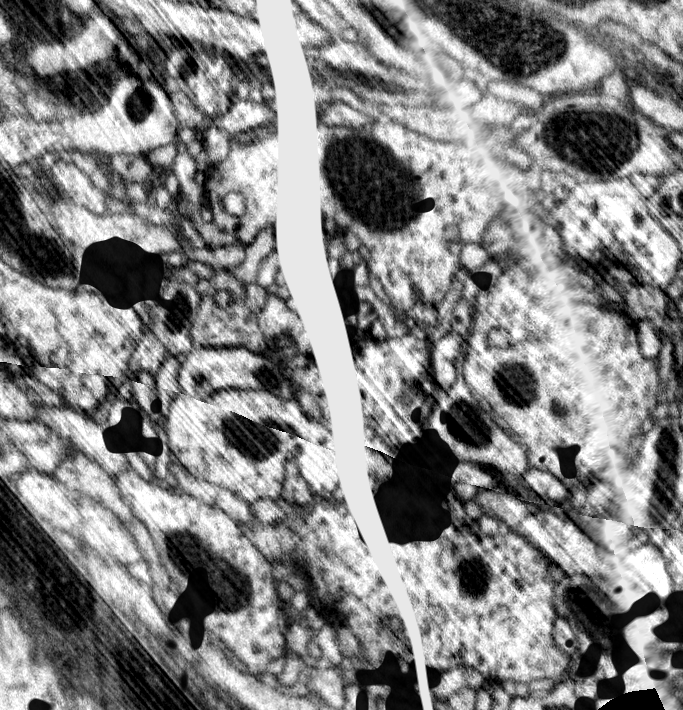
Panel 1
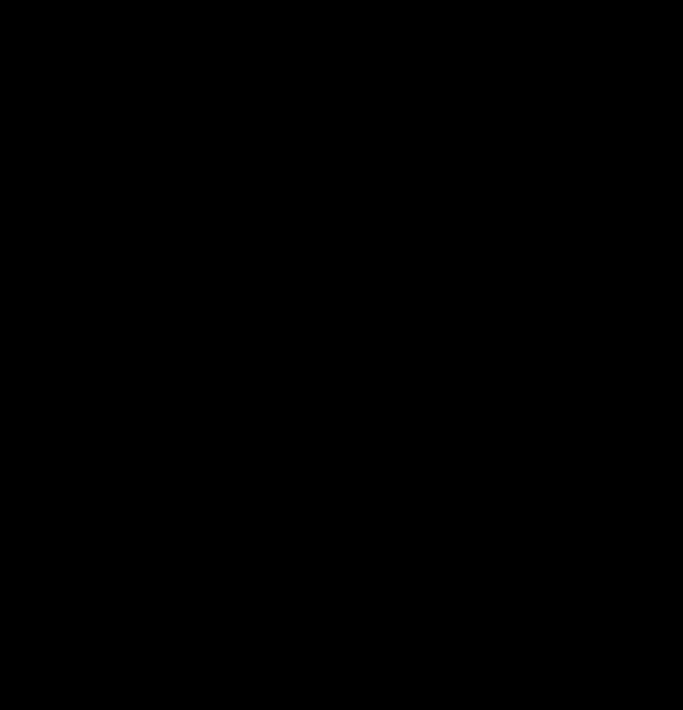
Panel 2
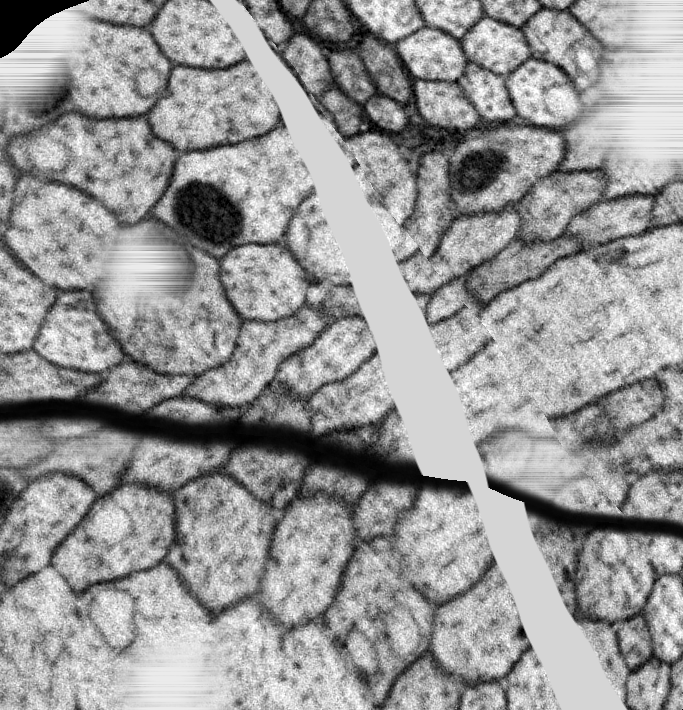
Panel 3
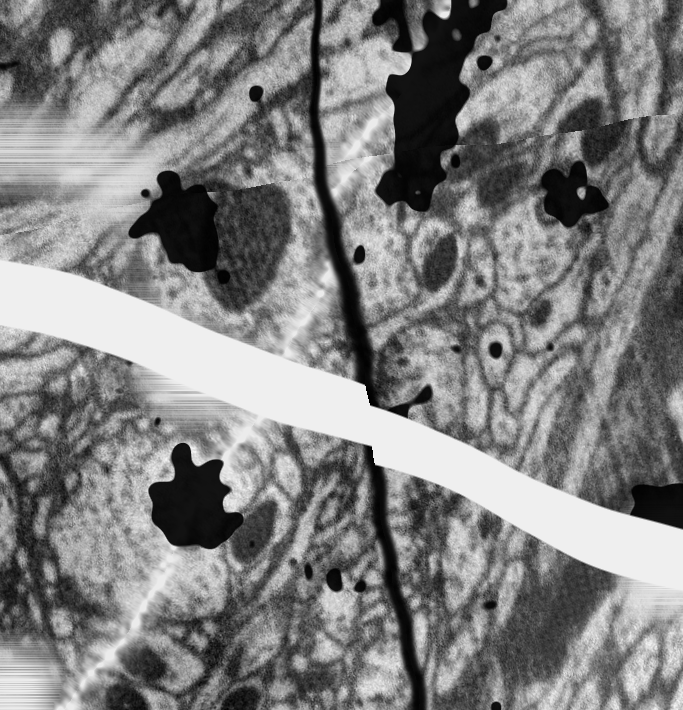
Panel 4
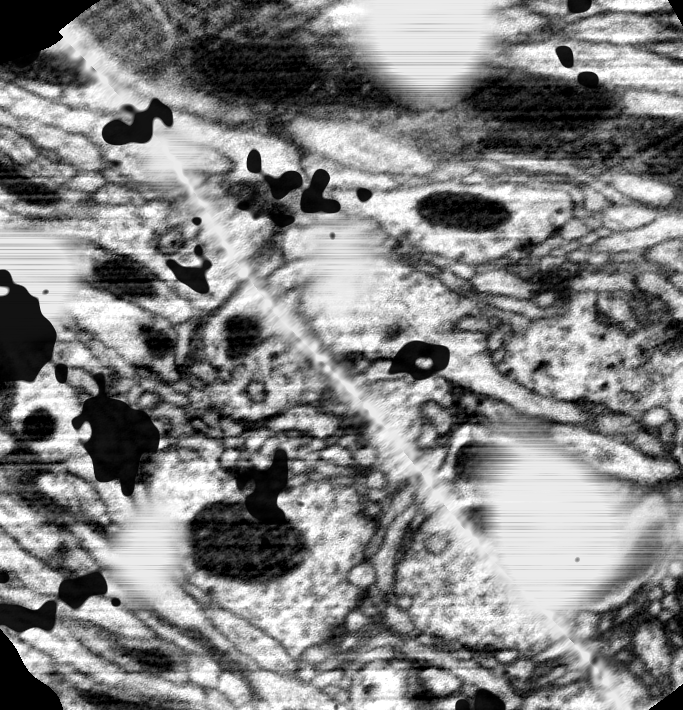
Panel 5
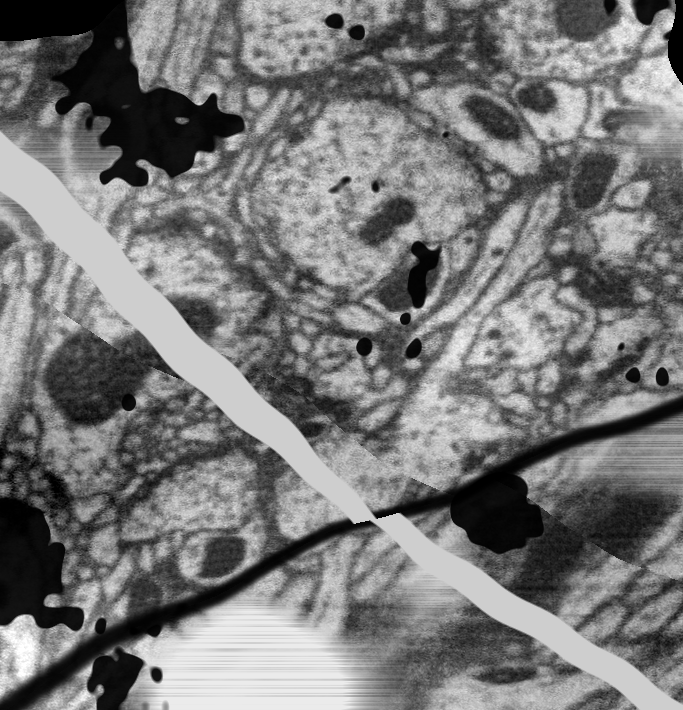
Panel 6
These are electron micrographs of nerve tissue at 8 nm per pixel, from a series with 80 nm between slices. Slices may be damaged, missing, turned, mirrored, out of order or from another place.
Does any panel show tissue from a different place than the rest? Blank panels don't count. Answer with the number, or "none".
3

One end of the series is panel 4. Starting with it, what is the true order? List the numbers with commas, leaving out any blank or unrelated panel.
4, 6, 5, 1

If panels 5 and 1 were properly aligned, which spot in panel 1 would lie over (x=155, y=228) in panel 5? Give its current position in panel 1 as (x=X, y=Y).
(x=40, y=319)

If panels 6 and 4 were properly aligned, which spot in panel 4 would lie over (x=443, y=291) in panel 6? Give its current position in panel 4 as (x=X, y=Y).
(x=278, y=545)

